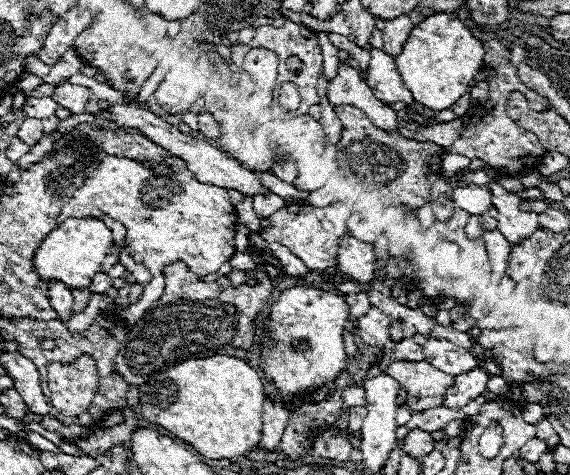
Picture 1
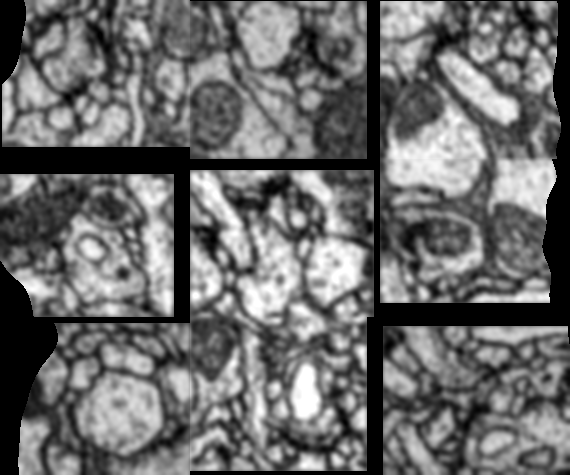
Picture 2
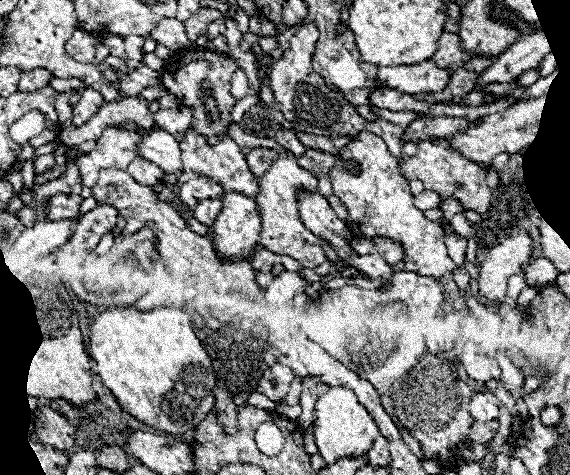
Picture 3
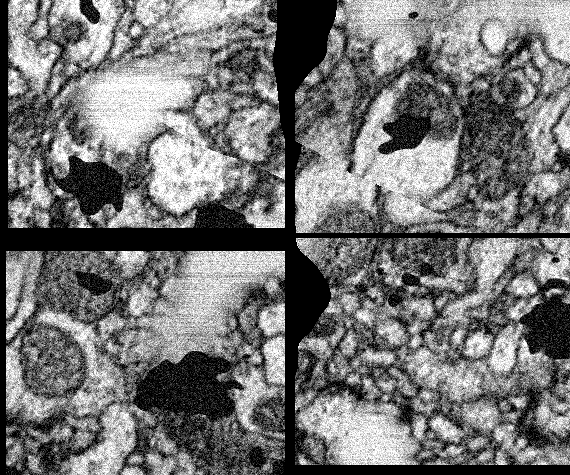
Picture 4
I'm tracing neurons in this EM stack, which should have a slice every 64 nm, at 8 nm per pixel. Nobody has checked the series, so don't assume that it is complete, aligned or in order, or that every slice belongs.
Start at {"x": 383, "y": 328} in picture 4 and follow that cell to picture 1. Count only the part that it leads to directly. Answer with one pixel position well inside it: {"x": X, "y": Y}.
{"x": 418, "y": 444}

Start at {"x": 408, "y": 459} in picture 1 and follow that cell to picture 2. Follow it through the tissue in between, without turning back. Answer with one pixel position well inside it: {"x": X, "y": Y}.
{"x": 527, "y": 352}

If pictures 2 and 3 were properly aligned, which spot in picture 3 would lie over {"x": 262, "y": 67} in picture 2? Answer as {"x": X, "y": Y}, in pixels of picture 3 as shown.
{"x": 339, "y": 395}

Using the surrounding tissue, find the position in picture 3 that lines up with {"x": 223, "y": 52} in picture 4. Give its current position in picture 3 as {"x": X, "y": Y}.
{"x": 488, "y": 101}

